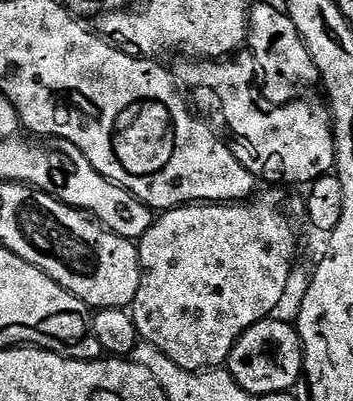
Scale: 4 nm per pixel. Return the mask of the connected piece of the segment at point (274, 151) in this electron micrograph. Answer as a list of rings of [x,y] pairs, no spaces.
[[[238,53],[220,61],[185,61],[181,68],[176,68],[175,75],[184,86],[186,83],[189,87],[210,91],[217,98],[217,107],[229,130],[229,148],[253,174],[254,180],[261,182],[262,179],[269,183],[265,185],[308,185],[334,170],[337,150],[333,140],[333,117],[329,114],[328,106],[324,102],[312,103],[309,97],[302,97],[284,107],[266,109],[259,102],[259,91],[255,86],[259,72],[252,55]]]

